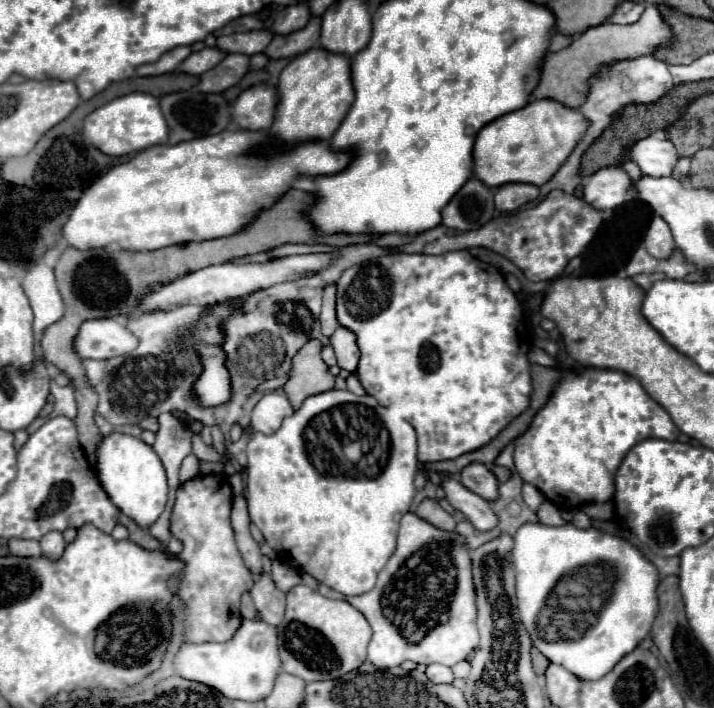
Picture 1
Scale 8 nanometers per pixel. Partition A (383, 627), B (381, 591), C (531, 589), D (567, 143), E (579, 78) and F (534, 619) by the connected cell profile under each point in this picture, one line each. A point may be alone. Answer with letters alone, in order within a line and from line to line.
A B
C F
D
E

